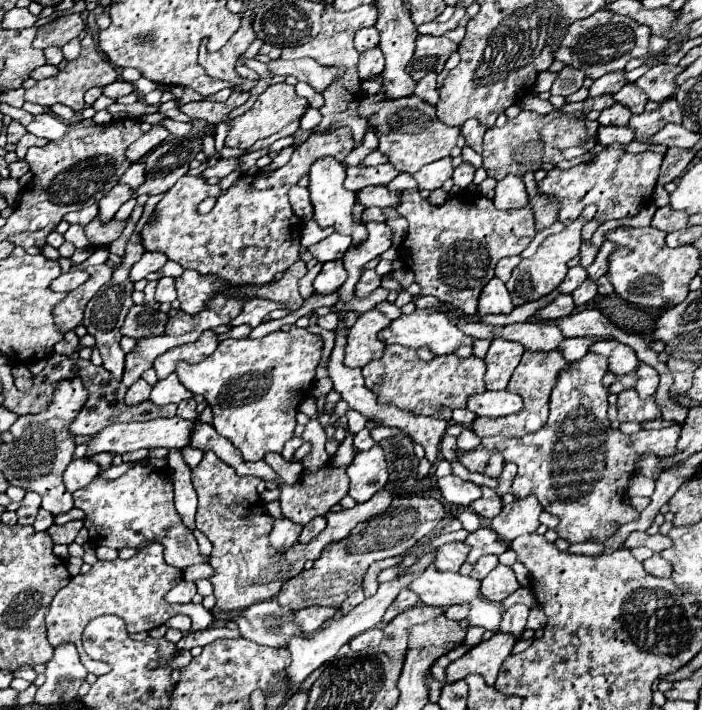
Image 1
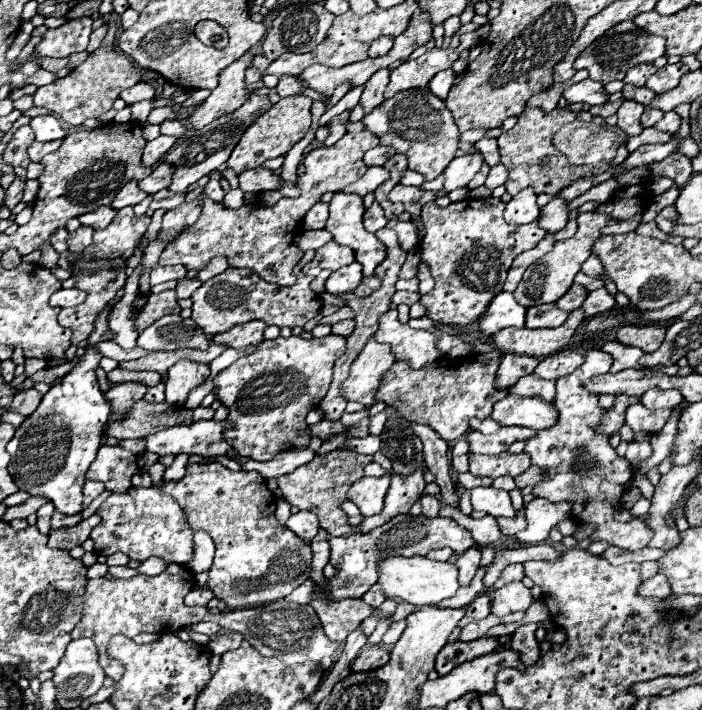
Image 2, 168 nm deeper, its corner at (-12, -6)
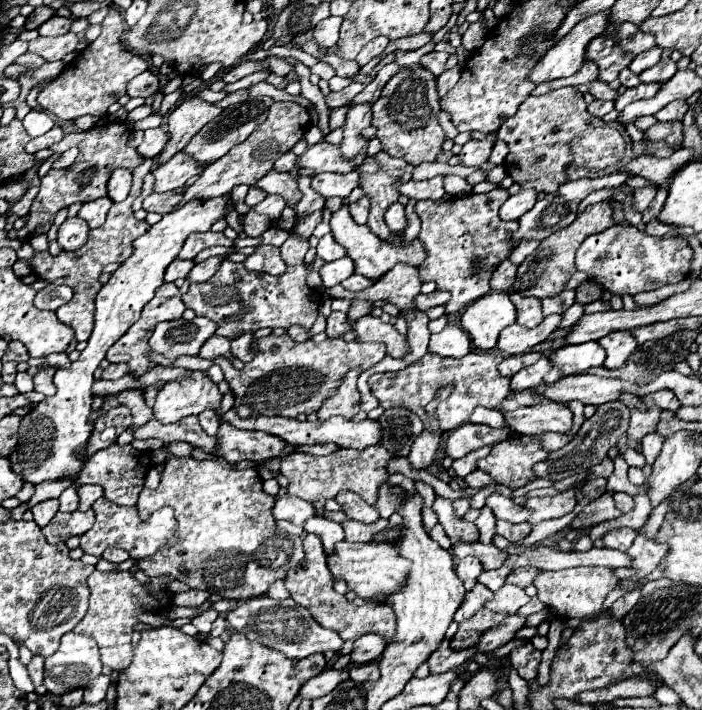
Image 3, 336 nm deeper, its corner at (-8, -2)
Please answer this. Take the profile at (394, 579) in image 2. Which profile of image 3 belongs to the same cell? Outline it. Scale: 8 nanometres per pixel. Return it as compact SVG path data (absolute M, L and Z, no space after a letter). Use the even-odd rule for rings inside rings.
M344 540L334 546L334 552L326 556L326 562L332 572L334 582L344 580L346 586L360 598L370 598L376 592L384 592L384 594L396 592L404 584L406 574L410 570L410 560L402 558L398 550L388 542L386 544L374 544L374 542L350 544Z

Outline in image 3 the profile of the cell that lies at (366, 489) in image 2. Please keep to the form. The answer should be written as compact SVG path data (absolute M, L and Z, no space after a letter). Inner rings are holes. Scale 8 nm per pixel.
M340 492L336 496L336 502L342 506L344 514L348 520L358 520L364 524L372 524L380 518L380 514L376 512L374 506L368 506L358 494L354 492Z

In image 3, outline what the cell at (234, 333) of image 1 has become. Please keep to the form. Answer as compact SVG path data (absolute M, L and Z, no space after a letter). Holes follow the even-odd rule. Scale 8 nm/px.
M110 364L110 366L102 372L102 378L104 378L104 380L118 380L118 378L122 378L126 372L128 372L128 366L126 366L126 364Z

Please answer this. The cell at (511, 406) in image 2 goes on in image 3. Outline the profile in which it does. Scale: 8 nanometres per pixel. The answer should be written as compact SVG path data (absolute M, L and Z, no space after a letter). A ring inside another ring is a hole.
M546 398L538 406L526 406L504 414L506 424L518 434L568 434L572 428L572 412L566 406L554 404Z

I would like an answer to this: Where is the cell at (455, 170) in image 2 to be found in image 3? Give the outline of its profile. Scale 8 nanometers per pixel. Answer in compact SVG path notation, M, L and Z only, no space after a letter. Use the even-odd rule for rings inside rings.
M496 132L494 134L488 134L484 140L468 140L464 146L462 146L462 152L460 152L460 160L462 160L462 166L482 166L484 162L488 162L490 158L490 152L492 152L492 146L496 142Z

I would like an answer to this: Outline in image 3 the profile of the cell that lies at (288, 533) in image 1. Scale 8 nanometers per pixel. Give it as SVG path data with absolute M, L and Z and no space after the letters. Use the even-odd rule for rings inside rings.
M284 494L284 496L276 496L276 504L272 508L272 514L276 520L288 520L296 526L302 526L312 514L316 514L314 506L298 496L290 496L290 494Z

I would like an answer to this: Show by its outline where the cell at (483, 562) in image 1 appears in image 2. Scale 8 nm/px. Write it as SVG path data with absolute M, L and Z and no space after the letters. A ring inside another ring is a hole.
M512 564L512 566L506 566L500 574L500 578L494 582L494 588L500 588L508 582L514 582L514 580L522 580L524 578L524 568L522 564Z

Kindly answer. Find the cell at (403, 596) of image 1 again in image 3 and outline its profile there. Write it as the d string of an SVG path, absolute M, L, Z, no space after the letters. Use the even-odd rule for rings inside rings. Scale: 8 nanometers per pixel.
M366 634L354 642L350 662L352 664L368 664L368 662L380 658L384 648L386 648L386 640L382 636Z

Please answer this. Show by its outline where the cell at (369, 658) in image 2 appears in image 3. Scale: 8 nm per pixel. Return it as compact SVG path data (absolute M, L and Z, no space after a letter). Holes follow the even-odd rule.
M368 662L364 666L356 666L356 664L350 664L350 678L354 682L368 682L368 680L376 680L380 678L378 674L378 664L376 662Z

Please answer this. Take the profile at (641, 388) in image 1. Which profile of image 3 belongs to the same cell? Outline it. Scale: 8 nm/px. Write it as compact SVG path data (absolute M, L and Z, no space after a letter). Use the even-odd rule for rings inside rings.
M656 390L656 392L648 394L648 396L644 396L644 404L646 404L648 408L658 406L658 408L662 408L662 410L672 410L672 412L676 412L676 410L680 408L680 402L678 402L678 398L672 394L672 390Z

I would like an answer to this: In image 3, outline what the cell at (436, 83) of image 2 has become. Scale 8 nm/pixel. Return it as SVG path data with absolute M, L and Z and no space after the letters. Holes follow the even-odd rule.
M428 52L420 58L420 64L426 66L432 74L440 76L444 72L444 64L448 60L448 54L442 54L442 52Z

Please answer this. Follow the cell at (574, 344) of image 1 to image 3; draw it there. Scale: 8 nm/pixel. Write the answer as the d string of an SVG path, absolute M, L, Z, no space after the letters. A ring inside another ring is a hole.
M540 358L536 364L522 368L518 374L514 374L510 388L512 390L526 390L526 388L536 388L536 386L544 384L544 374L548 372L548 368L550 368L548 358Z

